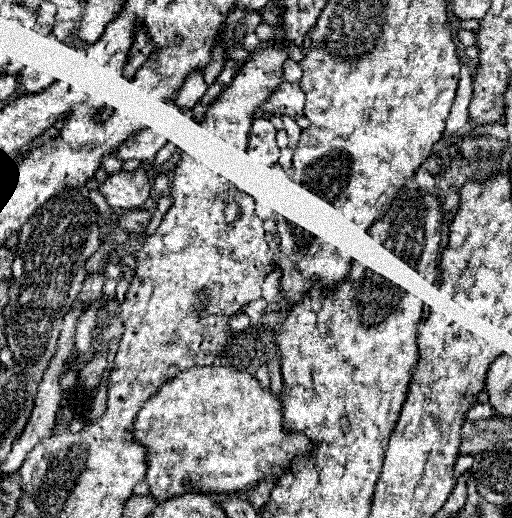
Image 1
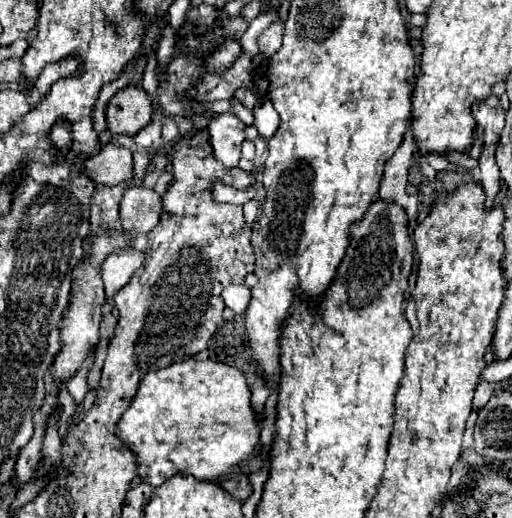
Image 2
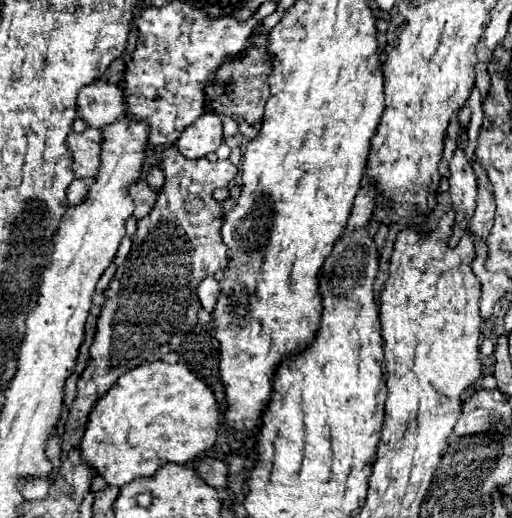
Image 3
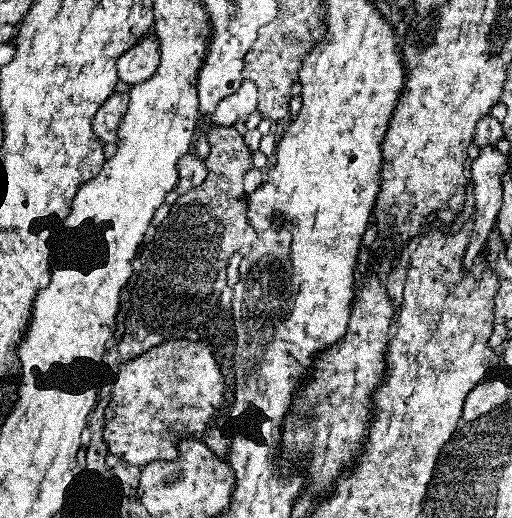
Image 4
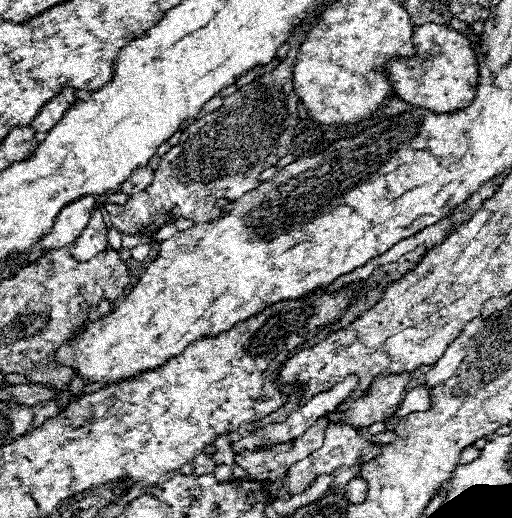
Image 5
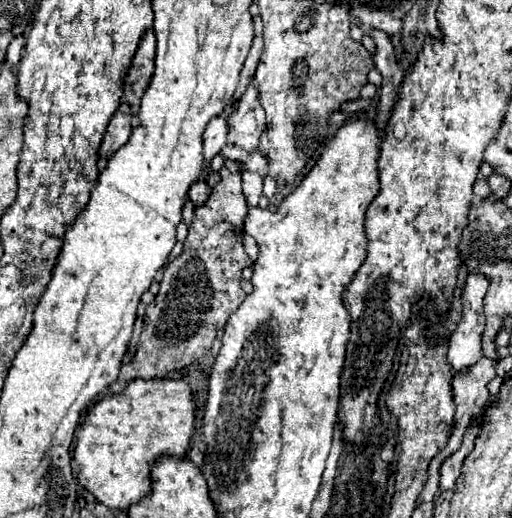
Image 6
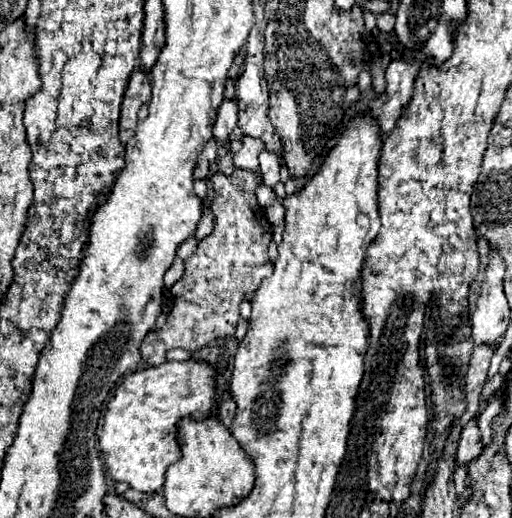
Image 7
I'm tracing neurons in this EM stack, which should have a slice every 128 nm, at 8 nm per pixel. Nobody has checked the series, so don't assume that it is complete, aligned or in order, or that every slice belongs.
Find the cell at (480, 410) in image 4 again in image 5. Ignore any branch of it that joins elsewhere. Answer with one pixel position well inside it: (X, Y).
(440, 373)

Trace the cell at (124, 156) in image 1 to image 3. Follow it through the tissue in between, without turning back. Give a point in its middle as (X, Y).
(99, 106)

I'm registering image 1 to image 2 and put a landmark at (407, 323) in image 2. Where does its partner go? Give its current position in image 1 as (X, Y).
(416, 352)

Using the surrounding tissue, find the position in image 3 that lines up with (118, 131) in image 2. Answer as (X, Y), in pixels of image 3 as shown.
(89, 132)

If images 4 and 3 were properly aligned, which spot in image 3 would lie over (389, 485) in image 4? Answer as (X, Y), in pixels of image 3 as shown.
(383, 514)

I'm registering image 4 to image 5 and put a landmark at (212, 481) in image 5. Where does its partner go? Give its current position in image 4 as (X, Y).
(508, 141)

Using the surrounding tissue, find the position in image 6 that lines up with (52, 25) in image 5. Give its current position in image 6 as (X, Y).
(28, 168)

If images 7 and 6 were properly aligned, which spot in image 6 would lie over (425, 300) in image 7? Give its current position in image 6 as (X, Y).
(401, 341)

